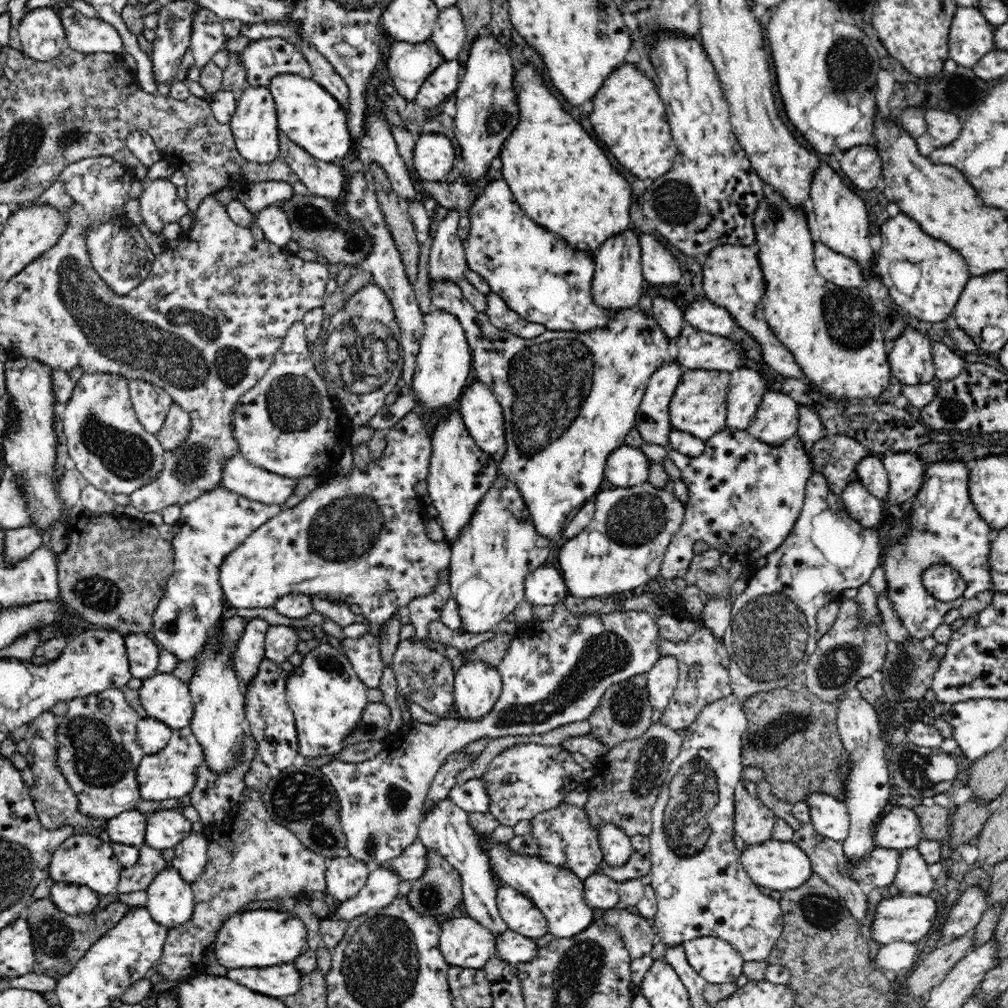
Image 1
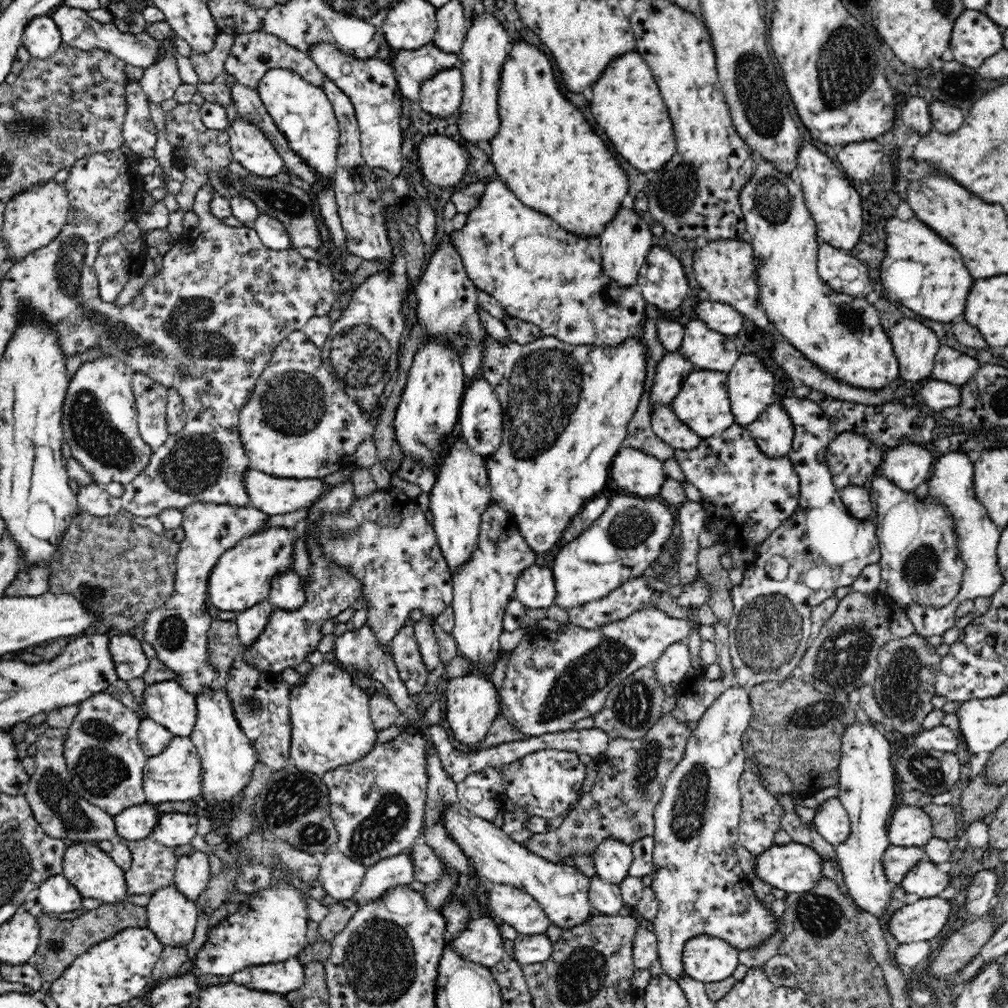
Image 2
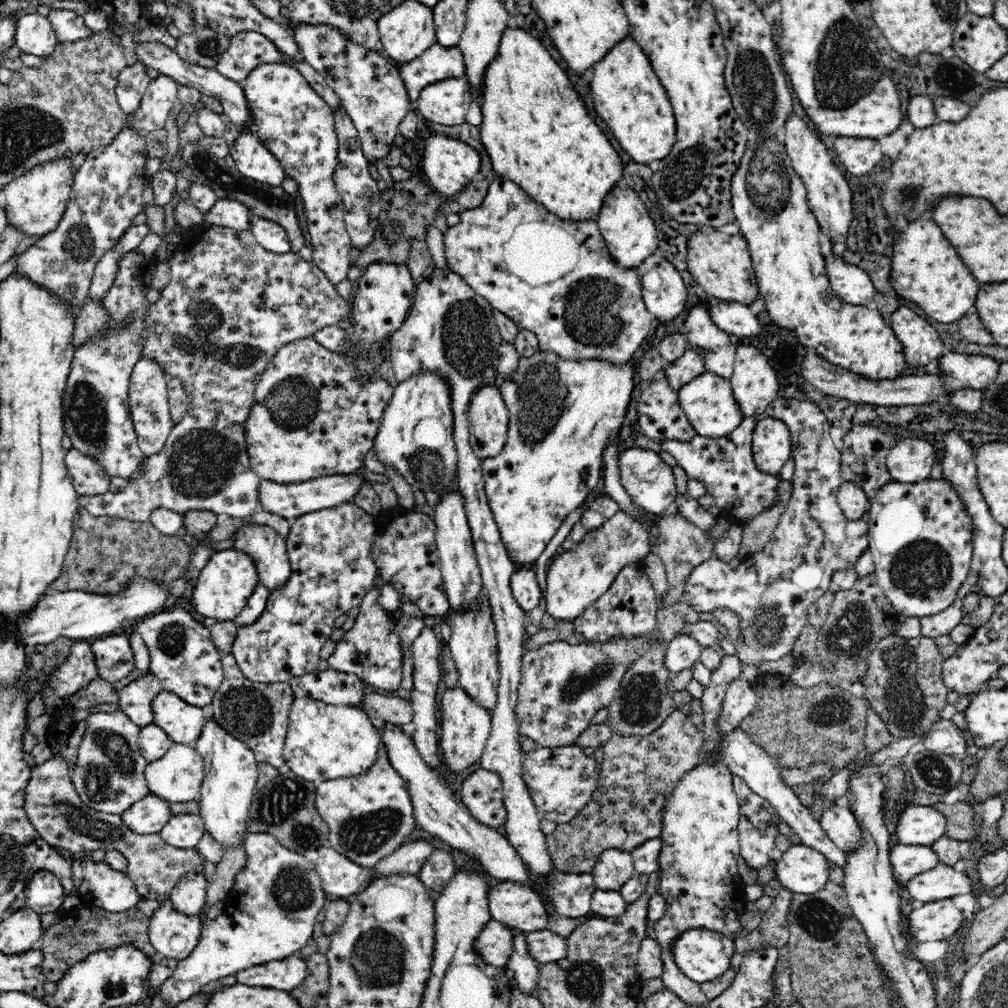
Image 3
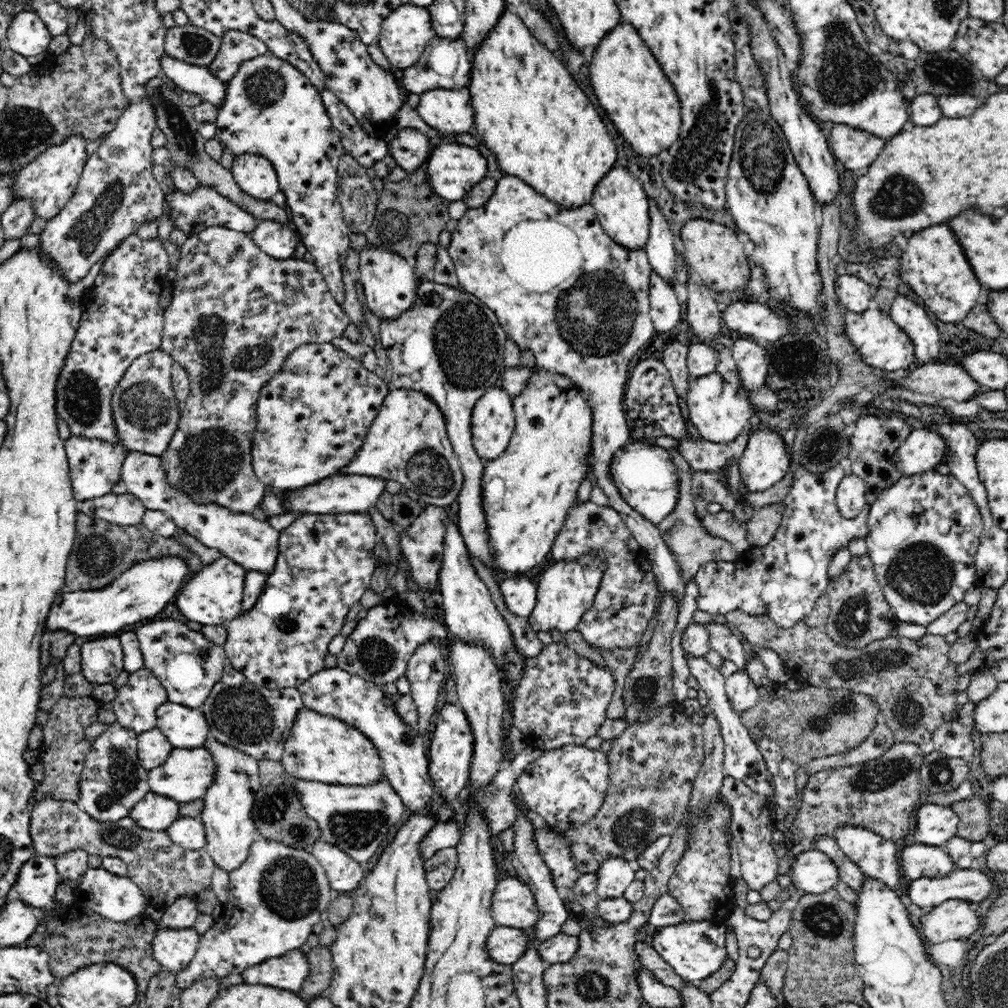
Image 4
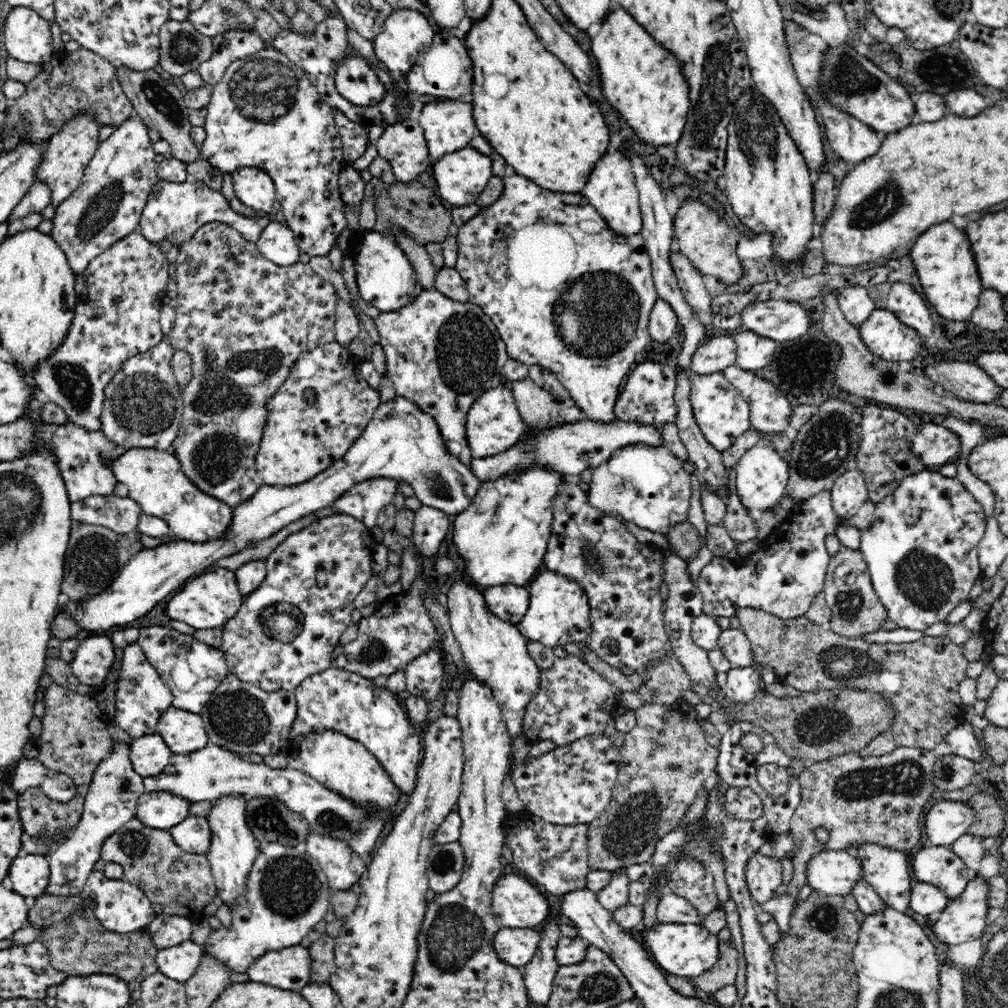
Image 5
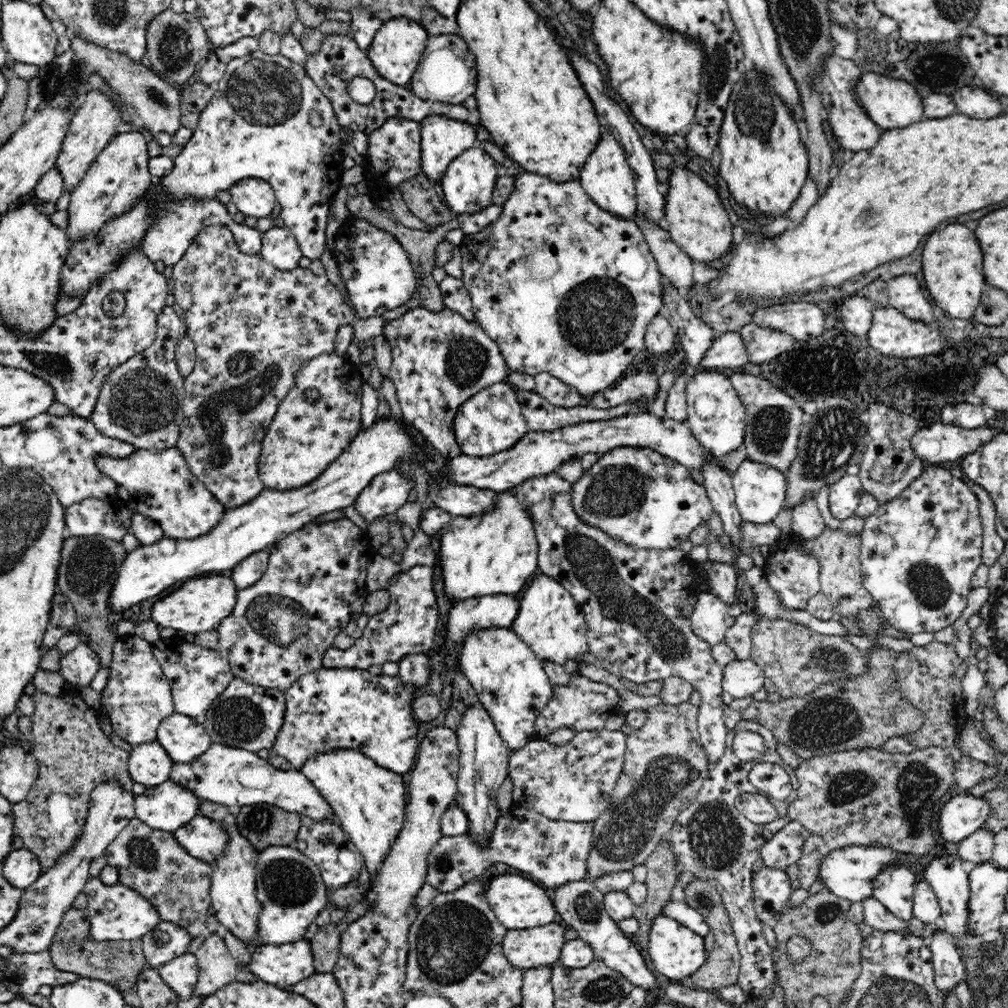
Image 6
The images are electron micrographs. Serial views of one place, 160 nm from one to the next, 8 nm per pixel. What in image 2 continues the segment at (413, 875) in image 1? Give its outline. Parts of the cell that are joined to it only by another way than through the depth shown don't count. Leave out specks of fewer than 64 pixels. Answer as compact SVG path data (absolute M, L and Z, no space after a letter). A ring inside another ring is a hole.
M419 841L410 851L415 880L428 884L439 881L442 875L446 875L447 866L442 862L442 859L436 856L434 849L430 846Z

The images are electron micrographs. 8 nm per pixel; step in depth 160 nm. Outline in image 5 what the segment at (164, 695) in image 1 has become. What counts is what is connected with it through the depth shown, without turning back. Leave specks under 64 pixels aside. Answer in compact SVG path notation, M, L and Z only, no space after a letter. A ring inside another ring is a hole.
M173 707L160 716L157 734L173 755L187 755L210 744L200 715Z

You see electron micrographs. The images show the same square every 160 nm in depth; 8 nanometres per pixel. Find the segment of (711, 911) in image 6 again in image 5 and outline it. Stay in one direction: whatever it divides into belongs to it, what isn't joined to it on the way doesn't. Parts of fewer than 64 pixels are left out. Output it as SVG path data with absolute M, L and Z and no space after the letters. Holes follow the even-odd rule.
M718 940L718 960L704 974L693 978L696 989L715 994L717 990L728 985L734 985L738 972L740 953L730 940Z

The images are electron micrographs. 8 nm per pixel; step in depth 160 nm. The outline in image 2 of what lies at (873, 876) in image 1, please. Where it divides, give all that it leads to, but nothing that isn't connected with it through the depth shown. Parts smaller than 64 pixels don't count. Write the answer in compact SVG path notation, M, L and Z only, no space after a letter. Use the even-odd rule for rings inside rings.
M891 845L882 857L886 878L895 885L900 885L907 872L919 862L928 861L929 856L922 847L900 847Z

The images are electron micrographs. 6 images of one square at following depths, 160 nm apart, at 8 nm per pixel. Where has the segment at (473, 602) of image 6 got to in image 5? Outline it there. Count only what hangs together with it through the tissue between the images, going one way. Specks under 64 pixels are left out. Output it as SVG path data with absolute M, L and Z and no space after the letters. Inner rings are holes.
M512 583L482 589L484 603L492 615L516 625L528 610L528 588Z

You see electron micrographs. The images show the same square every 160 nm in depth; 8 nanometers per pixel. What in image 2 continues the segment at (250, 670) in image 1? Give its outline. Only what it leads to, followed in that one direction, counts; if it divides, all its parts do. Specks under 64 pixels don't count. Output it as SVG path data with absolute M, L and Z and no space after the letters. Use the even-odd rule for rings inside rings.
M266 599L254 604L248 610L237 613L235 623L237 624L241 646L250 646L260 636L260 632L264 630L274 608L275 606Z

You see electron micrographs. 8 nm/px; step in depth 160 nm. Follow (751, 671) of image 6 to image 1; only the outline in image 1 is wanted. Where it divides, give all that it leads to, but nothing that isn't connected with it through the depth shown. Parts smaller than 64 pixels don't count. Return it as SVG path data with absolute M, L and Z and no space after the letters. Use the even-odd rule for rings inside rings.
M734 694L728 697L716 700L702 708L700 714L695 719L695 722L689 727L690 732L683 737L683 744L680 754L670 764L669 778L661 788L658 798L651 810L652 817L652 832L649 835L649 842L651 846L651 887L654 889L657 898L657 912L655 914L654 924L655 933L657 934L657 941L662 943L666 948L683 945L692 939L697 939L705 936L715 936L716 938L725 940L730 943L745 961L765 961L768 958L769 952L772 950L774 944L777 943L779 936L783 931L783 910L780 903L768 895L763 895L758 889L758 885L752 881L748 876L746 869L740 860L741 853L735 846L735 800L734 793L738 783L742 781L742 772L744 765L742 765L742 736L745 735L746 728L749 727L748 716L744 711L743 702Z

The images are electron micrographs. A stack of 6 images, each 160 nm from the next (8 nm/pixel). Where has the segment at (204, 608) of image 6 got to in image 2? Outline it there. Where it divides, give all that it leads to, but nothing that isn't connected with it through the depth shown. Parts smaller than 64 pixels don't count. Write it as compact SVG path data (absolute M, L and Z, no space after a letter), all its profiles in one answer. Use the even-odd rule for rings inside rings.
M269 528L260 531L254 535L243 538L223 552L216 564L212 567L212 572L208 576L208 604L213 606L214 610L224 610L226 612L239 613L240 611L252 608L254 604L262 602L268 598L268 590L270 588L270 580L276 576L276 572L284 572L286 568L292 566L292 544L294 544L294 533L292 529L286 528Z

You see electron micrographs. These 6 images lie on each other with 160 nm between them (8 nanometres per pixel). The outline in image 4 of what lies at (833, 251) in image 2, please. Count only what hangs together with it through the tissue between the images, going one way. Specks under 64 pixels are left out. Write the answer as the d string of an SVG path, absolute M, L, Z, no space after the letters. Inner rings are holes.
M838 276L835 283L836 295L845 310L861 313L868 308L874 296L874 289L856 276Z

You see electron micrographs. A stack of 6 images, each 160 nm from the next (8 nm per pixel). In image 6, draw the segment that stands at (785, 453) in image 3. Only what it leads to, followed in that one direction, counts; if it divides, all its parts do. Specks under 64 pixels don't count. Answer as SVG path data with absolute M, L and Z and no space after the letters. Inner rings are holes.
M743 460L735 473L731 476L735 492L735 504L741 519L752 524L772 523L780 510L784 507L787 491L787 480L780 471L768 465Z

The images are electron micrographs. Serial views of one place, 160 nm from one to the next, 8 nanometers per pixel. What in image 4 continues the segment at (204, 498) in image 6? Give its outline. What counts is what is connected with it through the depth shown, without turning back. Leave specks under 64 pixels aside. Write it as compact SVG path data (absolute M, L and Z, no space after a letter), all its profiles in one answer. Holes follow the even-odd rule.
M129 451L123 460L121 480L126 485L127 493L134 496L146 509L164 513L176 523L176 528L198 539L204 546L217 548L224 556L246 570L259 570L267 575L274 570L278 556L279 531L274 529L269 521L256 519L254 513L234 512L213 503L196 503L184 490L168 482L161 456Z

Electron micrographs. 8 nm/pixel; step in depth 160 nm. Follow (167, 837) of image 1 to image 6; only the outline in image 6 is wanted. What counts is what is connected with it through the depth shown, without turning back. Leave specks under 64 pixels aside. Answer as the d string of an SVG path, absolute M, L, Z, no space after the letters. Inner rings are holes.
M200 814L173 834L190 855L206 861L210 866L230 844L230 831L226 822L214 821Z

